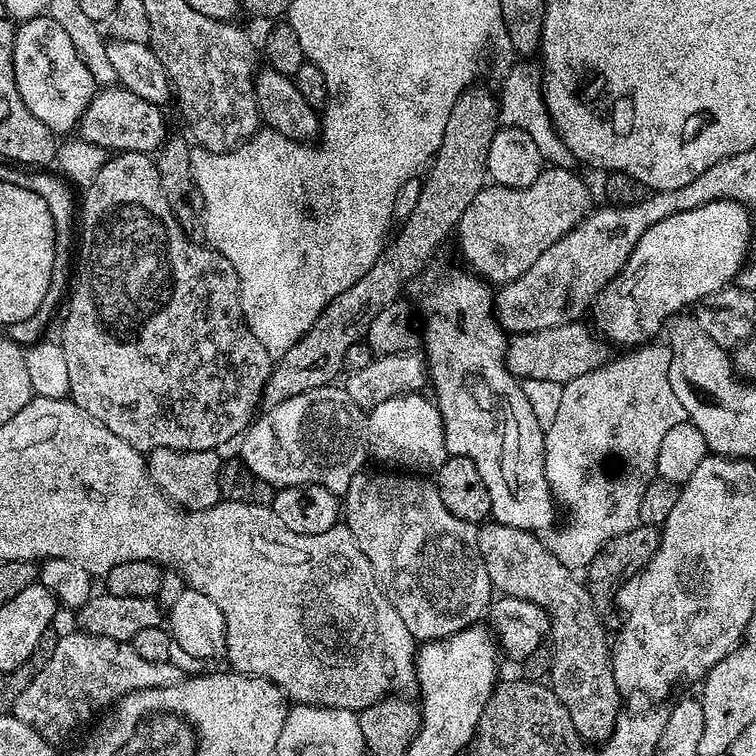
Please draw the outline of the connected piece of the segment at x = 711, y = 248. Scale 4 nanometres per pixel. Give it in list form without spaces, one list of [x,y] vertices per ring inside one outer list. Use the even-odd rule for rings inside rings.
[[[715,200],[706,206],[698,206],[698,210],[686,210],[682,214],[662,218],[658,226],[650,226],[650,230],[638,238],[638,246],[634,246],[630,258],[624,264],[624,270],[604,285],[590,309],[590,316],[596,319],[595,327],[602,333],[603,339],[625,344],[623,347],[628,350],[643,346],[659,337],[656,335],[665,331],[673,316],[681,315],[710,294],[729,287],[748,258],[752,216],[753,213],[738,202]]]

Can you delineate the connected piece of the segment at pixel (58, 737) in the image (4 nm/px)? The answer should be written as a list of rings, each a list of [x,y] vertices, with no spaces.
[[[79,630],[65,631],[58,646],[54,646],[54,654],[50,654],[50,662],[39,670],[41,672],[21,692],[15,693],[11,715],[57,746],[63,745],[63,740],[70,739],[83,724],[91,725],[128,692],[175,684],[182,676],[172,663],[146,662],[146,658],[132,649],[131,643]]]

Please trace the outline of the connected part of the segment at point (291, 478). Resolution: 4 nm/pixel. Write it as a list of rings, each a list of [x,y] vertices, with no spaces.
[[[336,387],[315,388],[261,411],[239,441],[239,459],[277,489],[317,484],[343,497],[370,460],[368,421],[365,409],[357,406],[347,390]]]

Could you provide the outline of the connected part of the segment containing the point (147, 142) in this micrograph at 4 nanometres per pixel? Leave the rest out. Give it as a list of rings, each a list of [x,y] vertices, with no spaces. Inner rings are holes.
[[[104,86],[96,93],[96,97],[86,106],[78,125],[79,139],[85,140],[112,154],[122,152],[155,153],[164,145],[170,135],[168,124],[164,121],[165,109],[159,104],[146,102],[146,98],[138,98],[131,90],[123,86]]]

